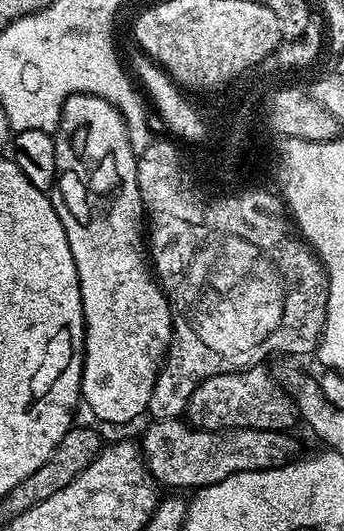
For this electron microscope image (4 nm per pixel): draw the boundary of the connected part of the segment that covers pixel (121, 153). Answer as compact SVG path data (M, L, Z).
M71 94L63 101L59 129L53 137L59 169L53 201L69 240L69 252L73 252L73 264L77 264L81 288L85 328L81 398L93 417L111 426L123 426L148 413L155 381L171 344L171 309L149 265L145 211L137 188L137 155L129 144L121 112L101 96L92 94Z

